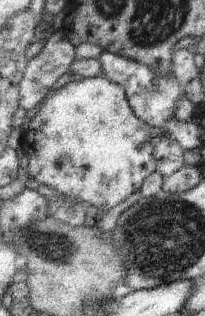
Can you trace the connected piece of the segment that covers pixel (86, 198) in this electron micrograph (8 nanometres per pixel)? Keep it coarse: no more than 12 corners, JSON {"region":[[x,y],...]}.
{"region":[[100,76],[51,90],[29,176],[103,214],[157,173],[151,126]]}

